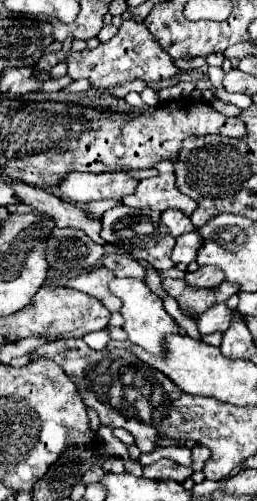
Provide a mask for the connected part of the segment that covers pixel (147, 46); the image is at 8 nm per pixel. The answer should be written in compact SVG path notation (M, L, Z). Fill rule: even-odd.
M125 20L117 34L109 42L99 44L95 50L73 52L67 64L69 64L69 76L73 80L87 78L91 82L91 88L87 92L83 92L81 96L85 96L87 100L93 100L93 102L99 100L101 96L111 94L113 86L119 86L119 84L125 84L125 82L137 80L137 78L141 78L145 82L159 82L159 80L171 78L177 72L173 60L153 40L147 26L141 22L131 22L131 20Z

